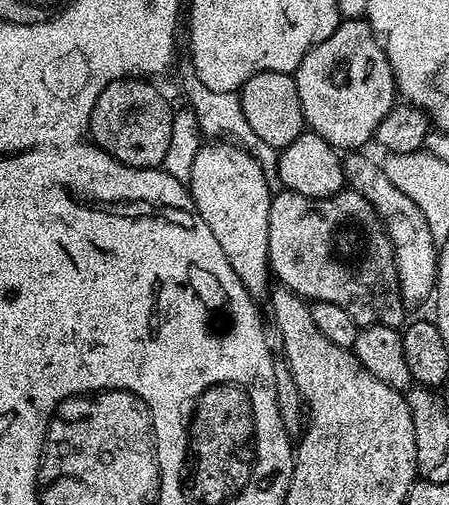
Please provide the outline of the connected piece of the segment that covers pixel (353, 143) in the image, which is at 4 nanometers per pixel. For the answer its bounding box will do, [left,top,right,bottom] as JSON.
[293,18,396,153]

